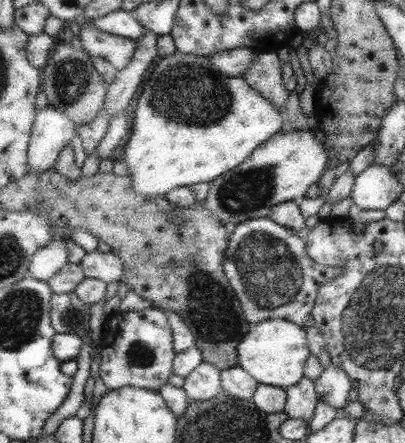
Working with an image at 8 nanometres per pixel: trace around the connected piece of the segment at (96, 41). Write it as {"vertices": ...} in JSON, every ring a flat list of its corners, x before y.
{"vertices":[[91,21,80,22,79,37,85,51,111,61,118,72,129,66,138,47,136,40,103,32]]}

